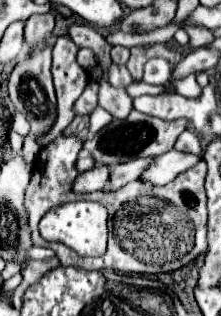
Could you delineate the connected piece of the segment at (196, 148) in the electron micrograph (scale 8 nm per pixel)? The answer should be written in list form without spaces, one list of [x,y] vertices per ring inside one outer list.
[[[184,131],[184,133],[178,137],[178,141],[176,141],[174,149],[180,149],[180,151],[190,151],[190,153],[200,155],[200,153],[202,153],[202,147],[200,147],[200,137],[198,137],[194,131]]]

